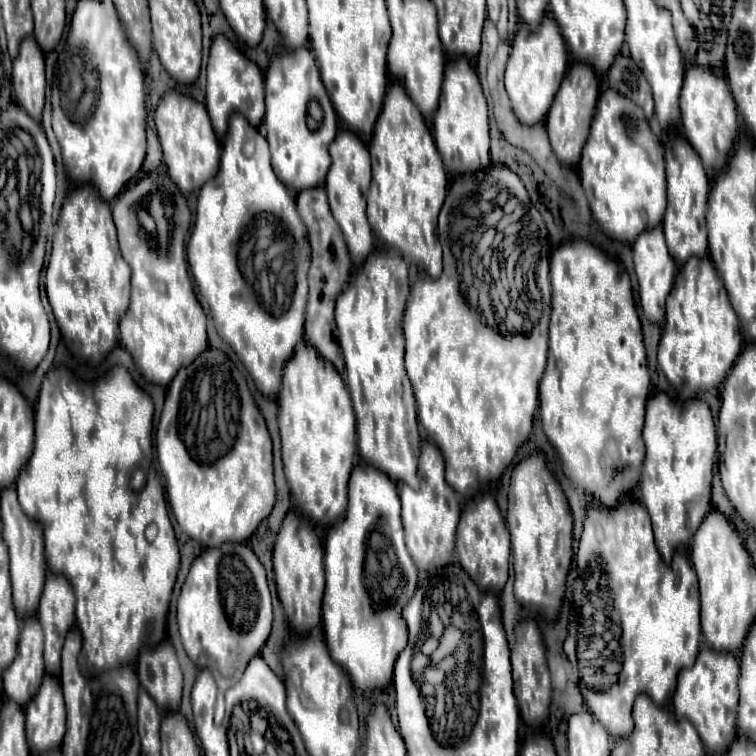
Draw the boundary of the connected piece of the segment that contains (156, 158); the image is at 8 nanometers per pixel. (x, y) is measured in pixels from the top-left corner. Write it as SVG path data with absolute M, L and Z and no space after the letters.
M147 119L147 141L149 141L149 145L147 145L147 157L145 157L145 163L143 163L143 171L153 173L153 171L157 171L157 167L161 163L161 153L159 153L157 133L155 133L151 119Z

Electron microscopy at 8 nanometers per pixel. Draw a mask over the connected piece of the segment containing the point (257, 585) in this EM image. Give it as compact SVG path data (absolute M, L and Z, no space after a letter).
M225 543L215 549L205 549L191 565L177 601L177 623L187 655L199 667L209 667L223 687L233 685L243 673L249 657L257 655L271 631L271 595L267 587L265 567L245 543Z

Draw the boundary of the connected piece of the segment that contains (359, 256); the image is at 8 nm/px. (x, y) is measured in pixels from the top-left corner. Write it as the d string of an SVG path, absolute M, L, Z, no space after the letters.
M341 129L329 147L331 153L331 167L325 179L325 191L329 197L329 205L333 211L335 221L339 223L341 231L345 233L345 241L349 245L349 253L353 257L353 263L359 267L365 257L373 251L373 231L367 221L367 191L371 181L371 167L369 167L369 151L365 143L349 129Z

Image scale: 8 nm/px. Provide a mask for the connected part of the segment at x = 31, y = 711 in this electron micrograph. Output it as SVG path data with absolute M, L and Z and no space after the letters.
M45 675L41 687L25 705L27 741L31 751L47 751L59 747L65 735L65 701L61 683L53 675Z

